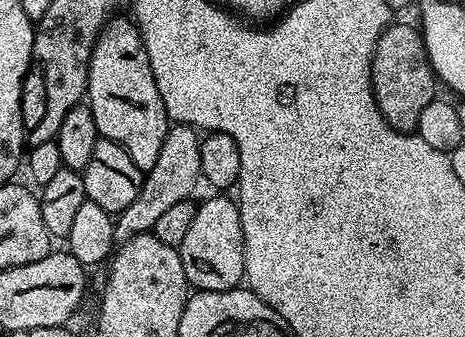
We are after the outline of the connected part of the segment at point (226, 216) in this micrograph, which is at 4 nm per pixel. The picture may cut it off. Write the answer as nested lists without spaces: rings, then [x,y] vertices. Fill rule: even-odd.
[[[212,196],[196,207],[194,221],[179,246],[182,268],[189,283],[197,291],[230,290],[245,281],[244,276],[244,237],[240,223],[240,208],[228,196]]]

